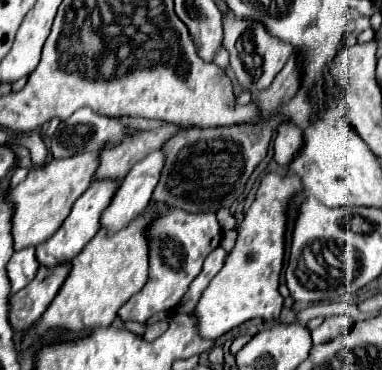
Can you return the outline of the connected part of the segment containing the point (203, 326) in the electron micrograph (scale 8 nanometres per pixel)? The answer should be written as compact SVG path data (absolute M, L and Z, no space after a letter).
M267 172L261 180L257 198L237 228L237 242L233 250L227 254L223 268L203 290L203 296L195 306L193 316L197 318L197 332L201 338L215 340L231 328L257 316L265 320L279 318L283 296L277 288L285 252L285 208L297 190L301 190L301 180L295 174L279 176L277 172Z

